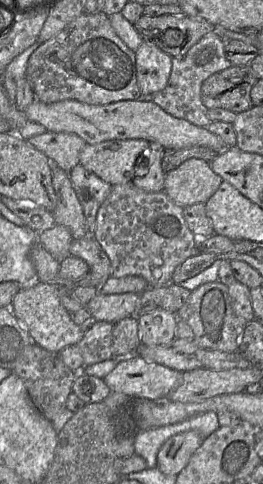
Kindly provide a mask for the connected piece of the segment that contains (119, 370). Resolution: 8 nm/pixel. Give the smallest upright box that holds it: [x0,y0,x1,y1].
[103,354,182,400]

